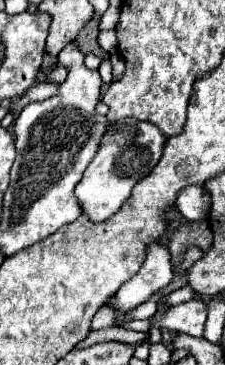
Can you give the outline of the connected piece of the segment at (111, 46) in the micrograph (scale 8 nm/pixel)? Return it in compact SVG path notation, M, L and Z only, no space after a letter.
M109 30L109 32L99 32L97 36L97 42L103 50L107 50L109 54L115 54L117 52L117 38L115 38L115 32Z

